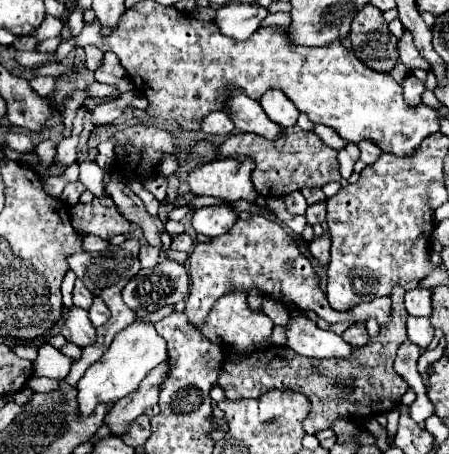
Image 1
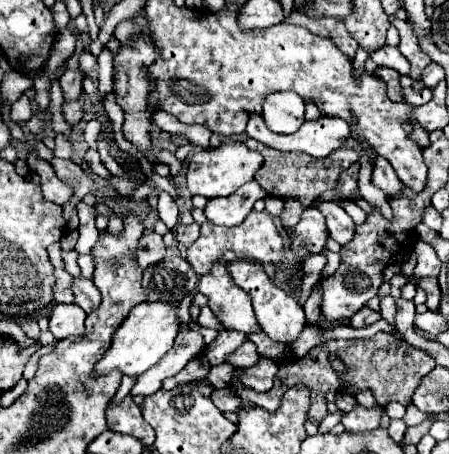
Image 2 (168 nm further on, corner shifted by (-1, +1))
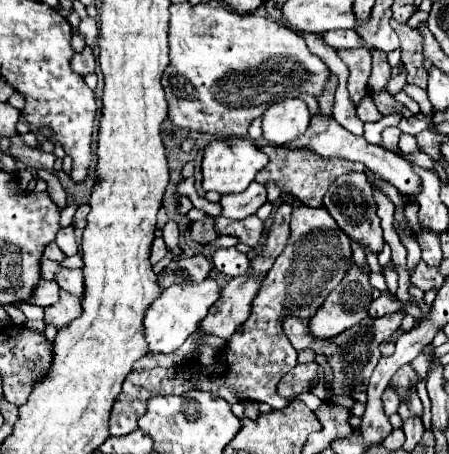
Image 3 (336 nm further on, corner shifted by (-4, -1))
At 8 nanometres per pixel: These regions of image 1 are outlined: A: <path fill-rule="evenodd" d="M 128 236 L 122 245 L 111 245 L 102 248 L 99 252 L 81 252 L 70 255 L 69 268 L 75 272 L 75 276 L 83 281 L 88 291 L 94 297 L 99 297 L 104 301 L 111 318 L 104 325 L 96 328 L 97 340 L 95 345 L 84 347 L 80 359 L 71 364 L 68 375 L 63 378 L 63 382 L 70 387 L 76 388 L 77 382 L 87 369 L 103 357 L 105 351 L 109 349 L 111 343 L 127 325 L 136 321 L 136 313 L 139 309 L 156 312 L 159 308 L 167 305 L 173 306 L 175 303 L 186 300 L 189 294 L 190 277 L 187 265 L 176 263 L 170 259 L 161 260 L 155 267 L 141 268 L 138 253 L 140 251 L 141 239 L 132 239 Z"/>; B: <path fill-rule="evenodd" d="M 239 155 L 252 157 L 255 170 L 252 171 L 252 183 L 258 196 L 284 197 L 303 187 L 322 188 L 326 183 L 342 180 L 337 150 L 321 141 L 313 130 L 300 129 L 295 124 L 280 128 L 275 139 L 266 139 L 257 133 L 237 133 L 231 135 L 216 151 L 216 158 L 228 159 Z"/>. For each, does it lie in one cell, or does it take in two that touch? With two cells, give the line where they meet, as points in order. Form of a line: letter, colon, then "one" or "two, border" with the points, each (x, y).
A: two, border (141, 268), (121, 290), (122, 300), (135, 313)
B: one

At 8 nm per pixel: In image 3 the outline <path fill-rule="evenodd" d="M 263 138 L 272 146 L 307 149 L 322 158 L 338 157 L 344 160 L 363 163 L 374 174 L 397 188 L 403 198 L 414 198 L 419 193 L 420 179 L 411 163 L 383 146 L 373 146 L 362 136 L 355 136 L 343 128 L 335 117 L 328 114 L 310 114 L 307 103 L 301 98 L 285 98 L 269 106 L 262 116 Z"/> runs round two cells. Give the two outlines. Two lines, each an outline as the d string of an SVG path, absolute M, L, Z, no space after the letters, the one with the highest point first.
M285 98L269 106L262 116L263 138L272 146L291 147L306 132L311 115L301 98Z
M316 113L311 115L309 127L300 138L292 142L292 149L307 149L322 156L322 158L338 157L344 160L352 160L353 162L363 163L374 174L381 176L384 181L397 188L398 194L403 198L414 198L419 193L420 179L415 174L411 163L398 154L386 150L383 146L373 146L367 143L362 136L355 136L349 130L343 128L335 117L328 114Z

